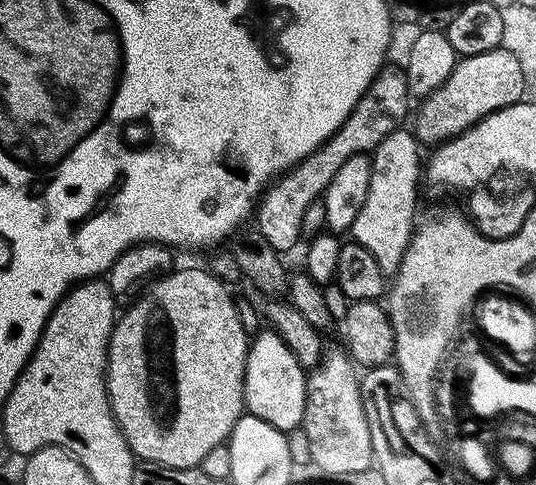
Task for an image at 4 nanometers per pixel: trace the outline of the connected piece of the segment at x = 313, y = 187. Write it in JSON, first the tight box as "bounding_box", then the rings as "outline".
{"bounding_box":[256,66,412,249],"outline":[[[383,66],[382,70],[378,72],[378,76],[370,82],[369,89],[360,97],[360,101],[340,125],[336,134],[327,143],[323,143],[322,146],[311,152],[306,159],[301,159],[290,167],[261,196],[256,207],[256,219],[258,215],[256,229],[267,239],[270,246],[282,249],[282,247],[292,246],[297,241],[298,234],[302,231],[302,214],[305,213],[306,206],[313,199],[315,202],[326,190],[332,177],[336,177],[336,169],[340,169],[340,165],[344,165],[347,155],[373,152],[374,148],[380,145],[380,141],[384,141],[384,137],[388,137],[388,133],[399,130],[401,123],[398,122],[405,117],[406,106],[412,102],[412,96],[405,70],[401,66],[390,66]]]}

